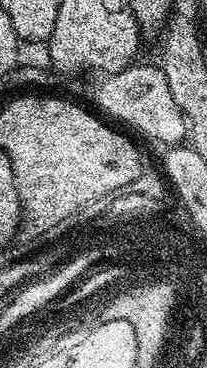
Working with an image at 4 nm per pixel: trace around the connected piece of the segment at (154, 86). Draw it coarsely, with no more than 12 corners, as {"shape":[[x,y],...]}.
{"shape":[[162,66],[104,74],[108,120],[162,145],[189,135]]}

